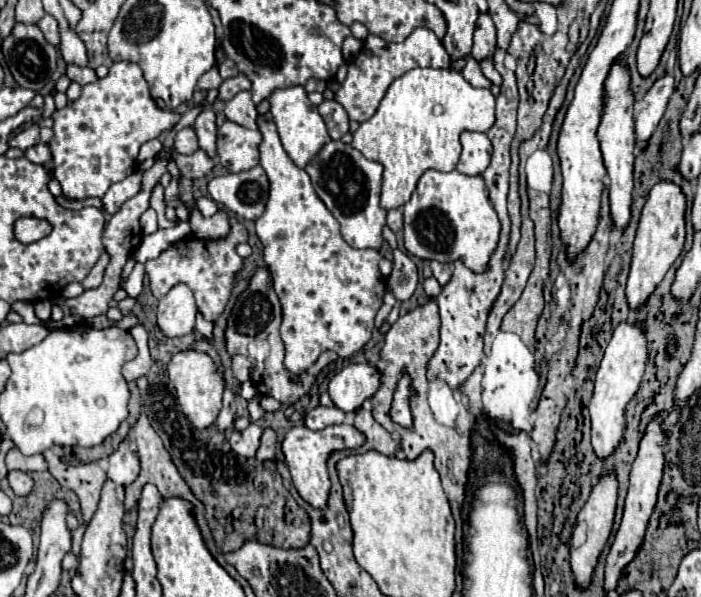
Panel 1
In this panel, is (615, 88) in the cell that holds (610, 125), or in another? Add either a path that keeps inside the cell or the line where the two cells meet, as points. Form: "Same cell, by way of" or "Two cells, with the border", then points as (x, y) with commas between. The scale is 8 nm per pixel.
Same cell, by way of (612, 107)

